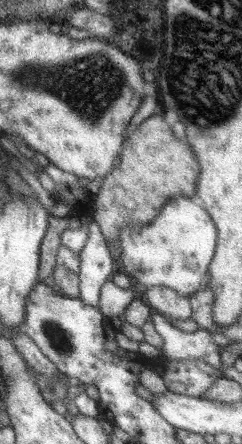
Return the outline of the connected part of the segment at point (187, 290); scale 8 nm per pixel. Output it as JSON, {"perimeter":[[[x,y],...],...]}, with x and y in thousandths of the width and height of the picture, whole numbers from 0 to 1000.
{"perimeter":[[[731,439],[686,453],[686,462],[669,466],[665,480],[632,500],[616,500],[599,511],[574,509],[566,516],[558,511],[508,516],[504,534],[492,536],[492,556],[500,561],[488,588],[550,635],[591,640],[603,651],[678,644],[756,669],[781,669],[860,649],[868,595],[897,572],[901,514],[868,477],[818,450]]]}

